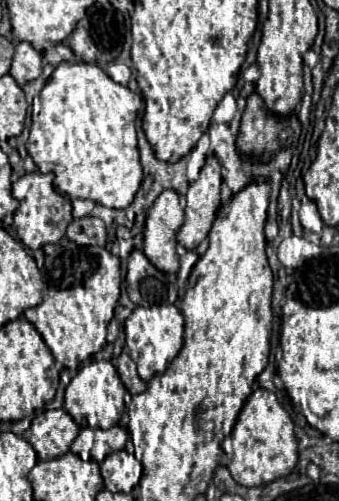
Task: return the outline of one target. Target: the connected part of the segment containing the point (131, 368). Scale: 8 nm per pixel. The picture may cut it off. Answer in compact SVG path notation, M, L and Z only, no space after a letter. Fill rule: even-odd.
M123 350L123 354L115 360L117 362L117 372L119 372L119 378L123 380L125 388L131 392L131 394L139 394L143 392L143 388L147 388L147 384L139 378L137 374L137 366L135 362L129 358L129 354Z

